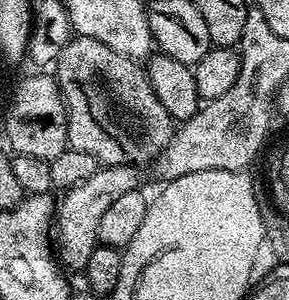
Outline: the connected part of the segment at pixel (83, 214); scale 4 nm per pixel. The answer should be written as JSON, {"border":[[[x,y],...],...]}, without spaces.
{"border":[[[115,165],[107,167],[98,166],[87,181],[79,185],[68,188],[64,192],[65,200],[60,200],[59,206],[55,211],[55,245],[59,254],[59,262],[62,268],[77,267],[84,269],[87,265],[87,257],[98,247],[97,230],[99,229],[99,217],[107,213],[107,208],[123,193],[136,191],[142,186],[140,166]]]}

